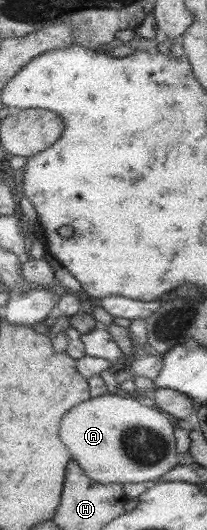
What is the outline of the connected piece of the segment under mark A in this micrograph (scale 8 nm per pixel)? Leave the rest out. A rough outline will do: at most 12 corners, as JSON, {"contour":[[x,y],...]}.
{"contour":[[136,394],[93,397],[63,422],[101,484],[181,465],[175,424]]}

